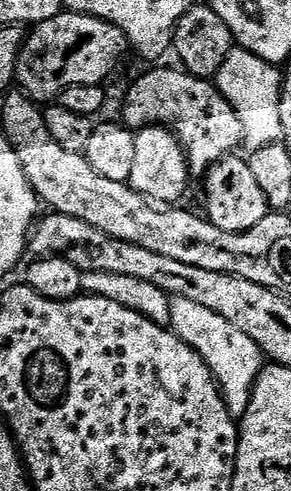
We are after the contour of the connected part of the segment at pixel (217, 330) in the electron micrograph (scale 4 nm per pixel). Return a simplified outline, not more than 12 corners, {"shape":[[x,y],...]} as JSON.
{"shape":[[169,298],[167,326],[206,361],[237,421],[262,348],[210,309]]}

